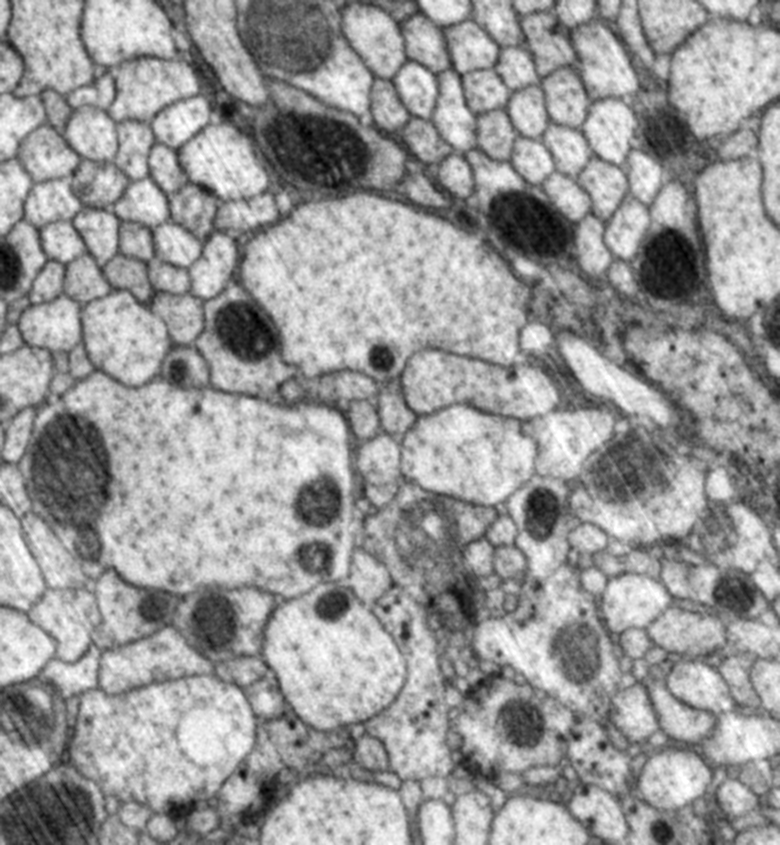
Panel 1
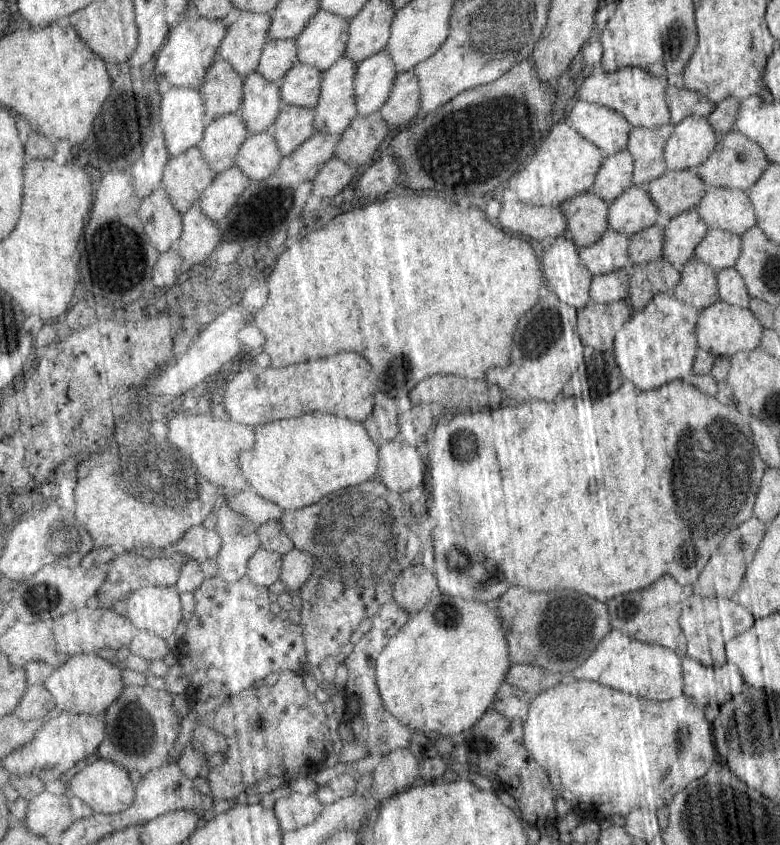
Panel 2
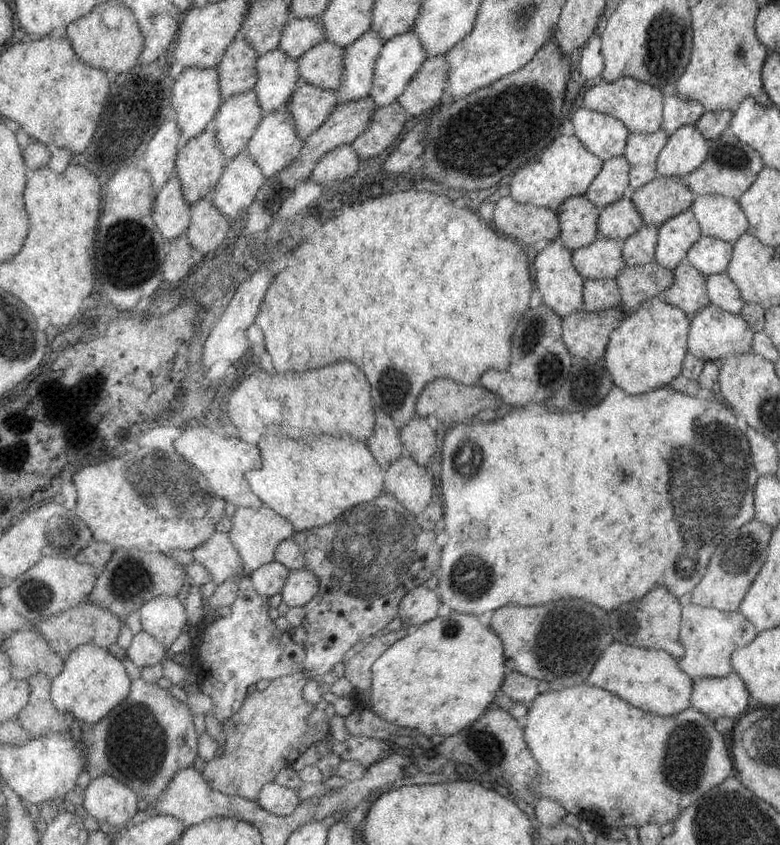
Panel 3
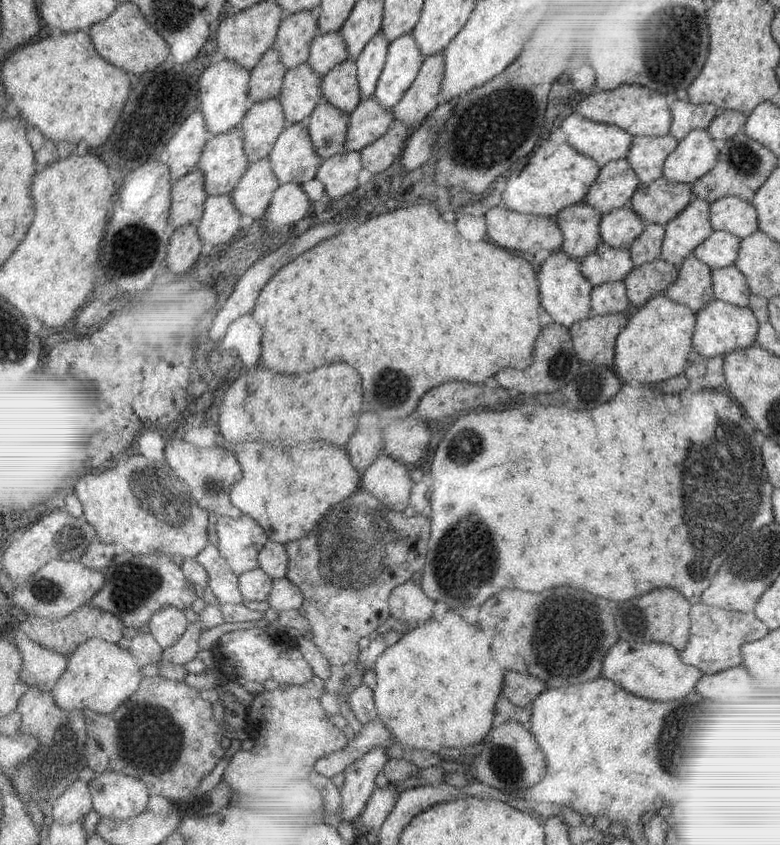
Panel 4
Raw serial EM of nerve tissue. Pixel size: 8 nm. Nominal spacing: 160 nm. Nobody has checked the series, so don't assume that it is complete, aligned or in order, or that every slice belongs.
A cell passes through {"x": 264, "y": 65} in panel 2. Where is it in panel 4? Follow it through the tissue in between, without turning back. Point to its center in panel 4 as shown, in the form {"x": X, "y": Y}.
{"x": 326, "y": 51}

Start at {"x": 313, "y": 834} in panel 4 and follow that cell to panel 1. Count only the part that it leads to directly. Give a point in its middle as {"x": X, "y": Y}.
{"x": 435, "y": 825}

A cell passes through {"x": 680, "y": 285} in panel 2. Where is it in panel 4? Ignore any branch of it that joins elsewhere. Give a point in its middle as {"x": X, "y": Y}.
{"x": 694, "y": 287}

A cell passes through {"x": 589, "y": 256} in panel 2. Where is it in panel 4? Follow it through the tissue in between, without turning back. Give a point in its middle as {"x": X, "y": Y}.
{"x": 604, "y": 266}

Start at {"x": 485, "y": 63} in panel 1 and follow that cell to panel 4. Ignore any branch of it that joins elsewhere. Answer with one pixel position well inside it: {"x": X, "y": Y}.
{"x": 368, "y": 17}

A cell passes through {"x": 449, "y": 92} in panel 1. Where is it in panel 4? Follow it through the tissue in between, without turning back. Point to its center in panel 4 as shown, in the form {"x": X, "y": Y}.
{"x": 372, "y": 60}

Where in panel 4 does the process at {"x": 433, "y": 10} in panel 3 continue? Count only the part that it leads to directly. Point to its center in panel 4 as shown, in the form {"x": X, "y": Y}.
{"x": 449, "y": 5}

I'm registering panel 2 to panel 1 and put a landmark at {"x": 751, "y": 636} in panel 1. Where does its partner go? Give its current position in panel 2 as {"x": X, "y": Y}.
{"x": 28, "y": 636}

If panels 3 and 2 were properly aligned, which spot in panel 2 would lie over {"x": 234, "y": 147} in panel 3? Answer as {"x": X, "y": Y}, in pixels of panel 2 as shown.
{"x": 234, "y": 155}

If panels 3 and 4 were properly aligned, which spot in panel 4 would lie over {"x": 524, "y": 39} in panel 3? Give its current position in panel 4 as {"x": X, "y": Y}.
{"x": 497, "y": 46}

